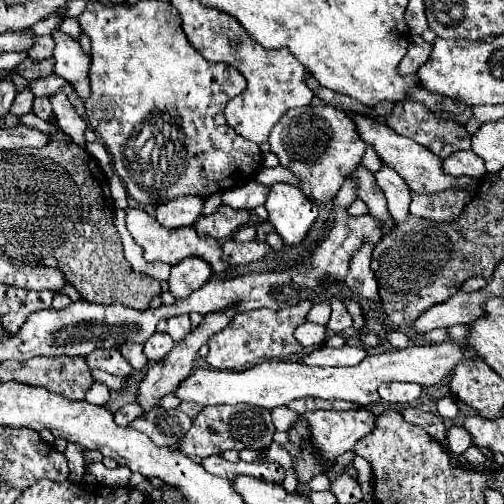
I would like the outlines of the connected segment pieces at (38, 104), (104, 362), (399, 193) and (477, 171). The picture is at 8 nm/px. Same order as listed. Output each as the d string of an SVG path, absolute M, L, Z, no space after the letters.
M36 97L34 99L34 113L42 119L54 119L54 111L52 111L52 105L48 101L48 97Z
M98 349L86 355L84 359L90 369L102 369L102 371L108 371L112 375L122 375L122 377L128 377L132 373L130 363L116 349Z
M382 163L380 171L376 171L374 177L376 177L378 187L384 191L386 199L388 199L390 215L394 217L396 223L402 223L408 217L408 205L410 205L410 189L408 189L408 185L386 163Z
M456 151L456 153L452 153L448 159L444 159L444 171L448 175L454 175L454 177L460 177L460 175L482 177L486 173L484 159L474 155L474 151Z

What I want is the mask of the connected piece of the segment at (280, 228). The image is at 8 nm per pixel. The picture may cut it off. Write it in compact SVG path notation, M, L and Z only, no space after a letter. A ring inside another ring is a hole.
M274 183L264 207L276 233L288 245L298 245L318 217L316 203L310 201L298 187L288 183Z

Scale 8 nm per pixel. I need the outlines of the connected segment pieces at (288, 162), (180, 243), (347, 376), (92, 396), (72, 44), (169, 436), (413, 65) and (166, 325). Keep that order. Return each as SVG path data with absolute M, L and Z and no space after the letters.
M306 105L286 111L270 133L268 143L270 151L278 155L280 165L294 171L302 181L302 191L318 203L334 199L344 177L360 163L366 147L362 139L358 139L354 119L346 115L346 111L330 105Z
M128 207L128 209L126 209L126 227L128 227L130 235L134 237L134 241L136 241L138 245L142 245L144 257L146 257L148 261L164 261L164 263L168 263L168 265L176 265L176 263L180 263L180 259L184 259L184 257L198 255L198 257L210 261L214 275L224 275L224 271L228 269L226 263L222 263L222 259L220 259L220 253L222 253L220 243L218 243L214 237L204 237L204 239L202 239L192 225L190 225L190 227L180 227L180 229L166 229L166 227L162 227L152 215L148 215L144 209Z
M452 341L438 345L414 345L388 353L368 355L362 363L352 367L306 367L294 361L268 359L244 371L220 371L220 369L198 369L184 383L178 385L174 395L180 401L194 401L200 405L258 405L264 409L286 407L294 399L320 397L320 399L344 399L368 407L378 401L378 387L392 381L410 381L424 387L440 385L440 381L456 367L462 357L476 357L476 351L462 351Z
M94 381L92 387L90 387L88 393L86 393L86 401L94 403L94 405L106 405L108 399L110 399L110 389L106 387L106 383Z
M54 29L52 39L56 43L54 47L54 59L56 59L56 75L68 79L72 87L76 89L80 99L86 99L90 95L88 87L88 69L90 69L90 59L82 51L80 43L74 41L70 35L66 35L62 29Z
M154 407L146 415L136 417L128 427L142 431L156 445L174 445L182 435L186 435L190 423L192 419L178 409L166 411L162 407Z
M412 37L408 53L398 65L398 73L402 73L404 77L406 75L416 75L416 71L428 61L430 53L432 53L432 47L422 37Z
M176 315L176 317L164 319L156 327L158 333L170 333L174 337L174 343L180 343L190 333L190 329L192 327L190 327L190 317L188 315Z

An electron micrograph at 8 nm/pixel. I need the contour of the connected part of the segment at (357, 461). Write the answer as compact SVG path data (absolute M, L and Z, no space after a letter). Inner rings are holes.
M355 456L352 465L357 476L356 479L358 479L358 483L360 483L360 485L365 482L371 481L371 479L373 478L372 469L370 464L364 458Z

